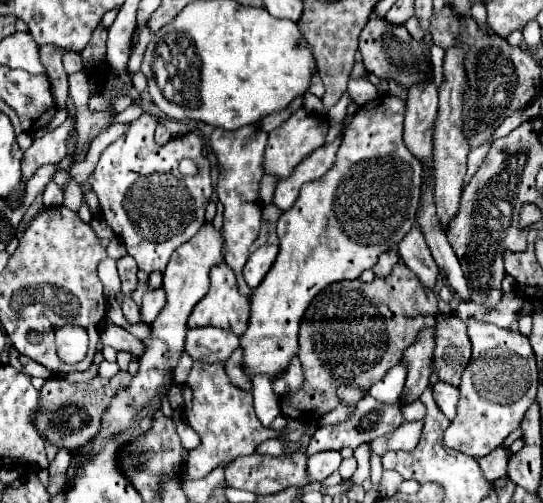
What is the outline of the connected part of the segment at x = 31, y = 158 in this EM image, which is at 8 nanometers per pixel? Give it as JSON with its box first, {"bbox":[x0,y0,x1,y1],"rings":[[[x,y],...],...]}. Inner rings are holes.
{"bbox":[21,116,75,184],"rings":[[[67,116],[67,120],[61,126],[47,132],[43,138],[33,140],[31,148],[27,150],[27,154],[23,156],[23,162],[21,162],[21,174],[23,174],[21,182],[23,184],[27,184],[27,180],[35,174],[35,170],[39,166],[55,164],[65,158],[65,154],[67,154],[65,140],[73,128],[75,128],[75,118]]]}

